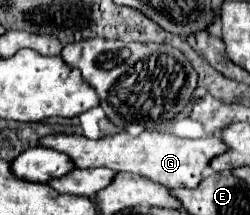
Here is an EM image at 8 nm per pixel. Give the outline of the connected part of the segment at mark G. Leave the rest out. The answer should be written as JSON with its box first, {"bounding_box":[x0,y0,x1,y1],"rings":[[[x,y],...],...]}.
{"bounding_box":[40,130,228,188],"rings":[[[144,130],[138,136],[132,136],[128,132],[118,132],[102,140],[88,140],[76,134],[72,136],[56,134],[56,136],[42,138],[40,144],[56,152],[64,152],[66,156],[74,160],[76,168],[104,166],[116,172],[132,172],[132,174],[152,178],[154,182],[166,188],[196,188],[202,182],[202,172],[204,168],[208,168],[212,158],[228,152],[228,146],[218,137],[217,132],[206,138],[198,138],[198,140],[178,138],[174,134],[160,134],[160,132],[150,132],[150,130]]]}

